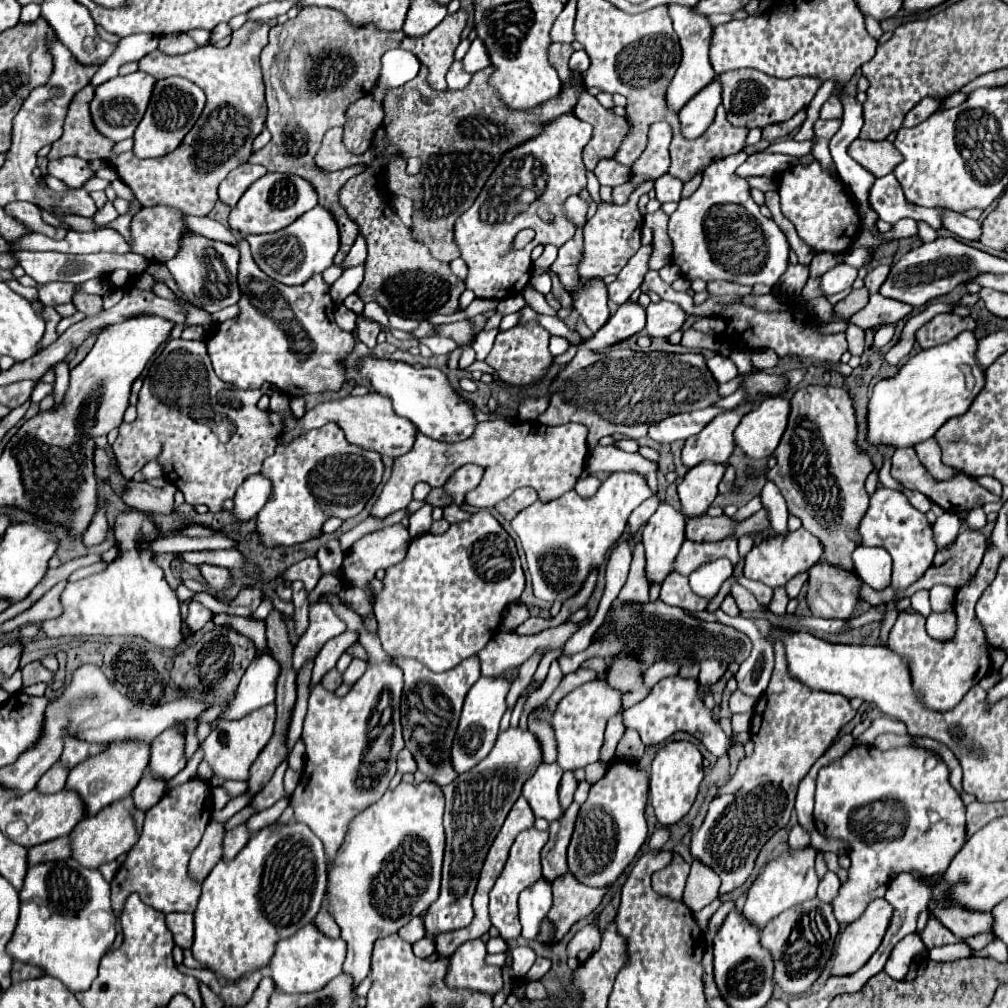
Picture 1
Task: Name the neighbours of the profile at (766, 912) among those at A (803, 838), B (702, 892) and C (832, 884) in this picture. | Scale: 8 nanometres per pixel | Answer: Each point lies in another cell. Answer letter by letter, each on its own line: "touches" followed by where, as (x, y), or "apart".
A: touches (799, 848)
B: apart
C: touches (817, 886)

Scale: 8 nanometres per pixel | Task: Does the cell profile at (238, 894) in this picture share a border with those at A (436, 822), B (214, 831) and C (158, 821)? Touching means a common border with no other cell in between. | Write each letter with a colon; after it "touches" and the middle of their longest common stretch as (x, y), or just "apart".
A: touches (327, 880)
B: touches (212, 869)
C: touches (199, 898)

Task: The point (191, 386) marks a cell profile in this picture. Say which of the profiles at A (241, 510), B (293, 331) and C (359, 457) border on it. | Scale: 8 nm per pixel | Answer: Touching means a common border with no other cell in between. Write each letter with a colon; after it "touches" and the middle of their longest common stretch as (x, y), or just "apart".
A: touches (243, 482)
B: touches (220, 377)
C: touches (268, 457)

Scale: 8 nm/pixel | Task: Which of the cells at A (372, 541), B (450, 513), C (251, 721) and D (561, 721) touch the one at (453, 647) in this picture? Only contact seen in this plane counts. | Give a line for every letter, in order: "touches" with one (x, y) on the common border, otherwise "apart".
A: touches (404, 555)
B: touches (462, 520)
C: apart
D: apart

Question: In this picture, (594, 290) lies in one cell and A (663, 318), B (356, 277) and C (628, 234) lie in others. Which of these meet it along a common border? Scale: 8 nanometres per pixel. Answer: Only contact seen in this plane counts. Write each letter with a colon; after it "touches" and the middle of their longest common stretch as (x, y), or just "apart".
A: apart
B: apart
C: touches (590, 278)

